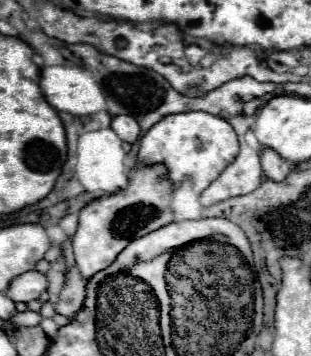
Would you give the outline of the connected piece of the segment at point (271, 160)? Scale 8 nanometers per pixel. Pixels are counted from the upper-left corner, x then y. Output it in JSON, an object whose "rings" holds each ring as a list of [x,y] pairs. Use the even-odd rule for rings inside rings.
{"rings":[[[261,149],[261,167],[263,167],[263,173],[269,181],[275,181],[275,183],[281,183],[287,179],[289,171],[295,169],[293,163],[287,163],[283,161],[273,149]]]}

